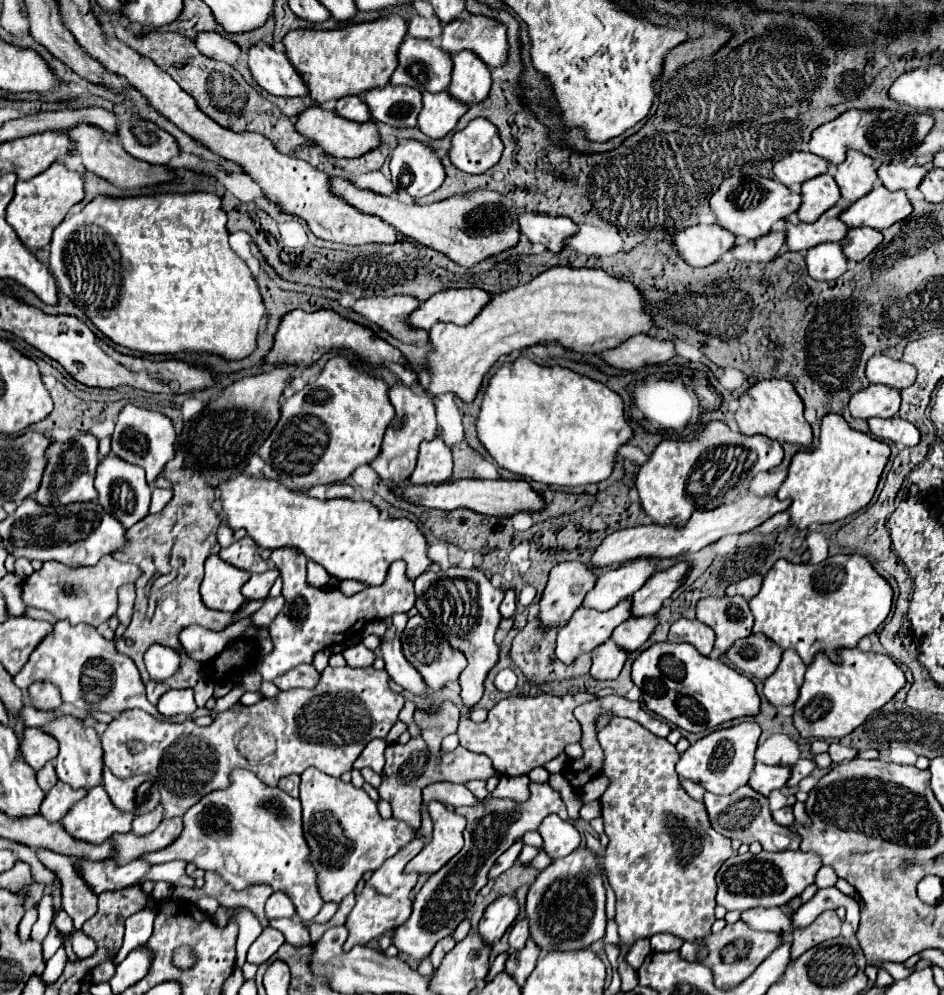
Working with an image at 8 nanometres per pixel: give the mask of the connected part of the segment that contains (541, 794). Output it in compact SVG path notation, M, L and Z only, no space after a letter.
M532 783L530 785L530 799L526 803L514 803L510 799L488 799L486 805L474 805L474 807L456 807L458 815L464 815L468 819L464 839L466 845L458 855L454 855L440 871L436 871L420 889L412 903L412 915L410 919L396 929L396 935L392 943L398 947L398 951L406 953L414 961L422 961L430 955L432 945L436 945L438 939L454 933L454 929L460 925L460 921L470 913L474 905L474 897L478 891L488 883L488 871L496 863L496 859L514 843L518 841L526 831L538 829L542 819L550 813L560 815L562 819L568 819L566 805L558 791L554 791L548 783Z

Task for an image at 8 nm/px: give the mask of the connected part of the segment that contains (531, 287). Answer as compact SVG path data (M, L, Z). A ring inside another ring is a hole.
M552 267L530 283L496 295L494 301L464 327L434 325L430 329L434 349L428 357L430 385L426 391L430 395L454 393L470 403L482 387L490 367L514 349L520 351L536 343L560 341L566 349L600 353L620 345L620 341L632 335L652 335L650 327L652 317L646 311L644 297L632 283L614 279L602 269Z

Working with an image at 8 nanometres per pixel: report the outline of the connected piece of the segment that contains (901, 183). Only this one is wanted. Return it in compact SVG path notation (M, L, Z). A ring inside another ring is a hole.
M890 163L890 165L880 165L876 169L880 183L888 191L898 191L898 189L914 189L920 185L920 181L926 175L924 167L906 167L902 163Z

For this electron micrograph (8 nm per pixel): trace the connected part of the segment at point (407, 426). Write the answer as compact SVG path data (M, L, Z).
M394 385L390 389L390 401L396 409L396 417L394 417L392 425L386 429L382 451L370 463L370 467L378 473L378 477L382 481L386 481L390 485L400 485L402 481L406 481L412 475L412 471L416 467L420 441L438 435L438 425L436 425L436 413L434 413L434 405L432 405L430 395L416 395L406 385Z

